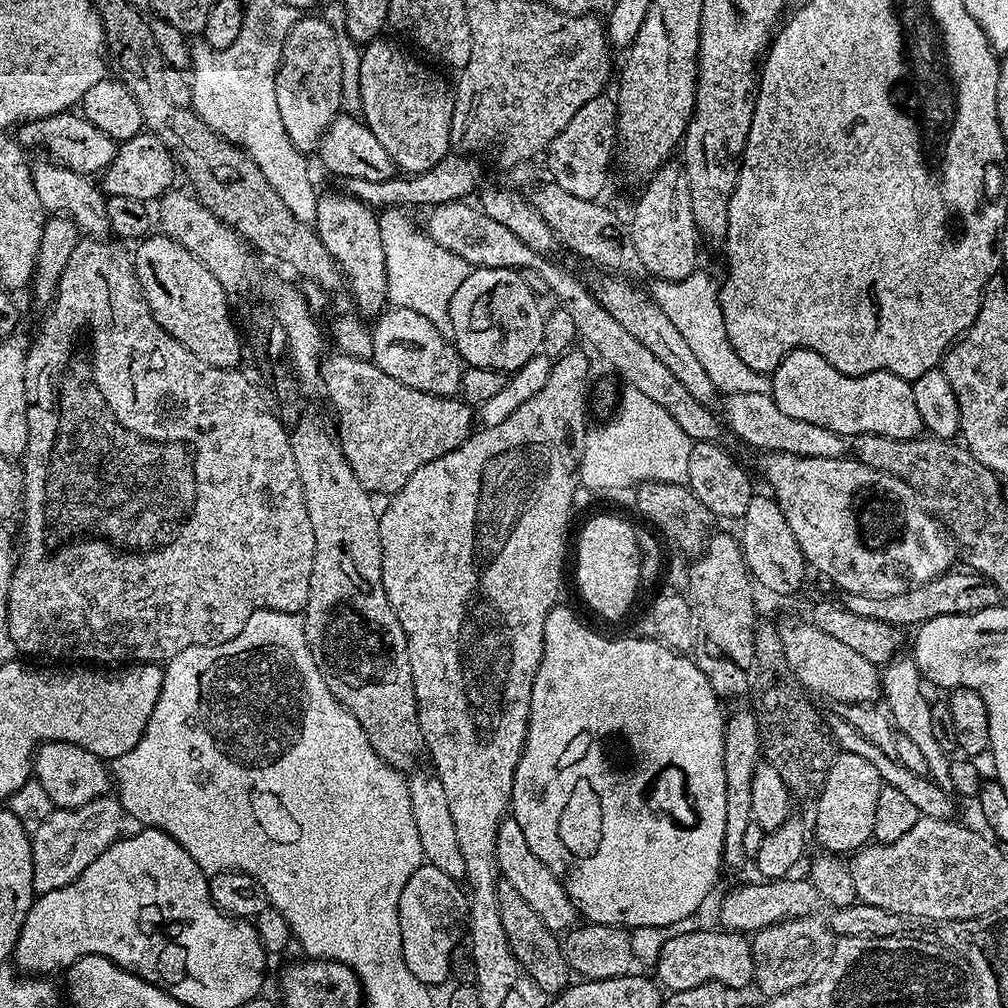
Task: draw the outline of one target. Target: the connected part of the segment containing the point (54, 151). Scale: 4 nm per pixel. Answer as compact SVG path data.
M72 110L59 112L41 120L30 120L26 124L19 125L15 129L14 139L25 150L45 148L49 152L47 155L55 163L60 164L63 168L81 172L82 175L89 178L103 173L104 168L110 166L110 162L118 151L117 141L102 134L102 130L95 128L83 114L77 114Z

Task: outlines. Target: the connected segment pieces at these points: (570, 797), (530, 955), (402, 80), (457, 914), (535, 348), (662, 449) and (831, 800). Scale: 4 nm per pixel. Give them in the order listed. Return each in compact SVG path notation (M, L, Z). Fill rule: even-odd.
M557 606L550 610L546 618L546 630L544 631L544 657L538 666L538 674L534 678L532 697L530 698L530 714L528 715L528 733L524 749L520 755L520 761L514 774L514 786L512 787L512 802L510 805L510 816L522 826L522 834L526 834L526 842L530 842L530 850L538 854L538 858L549 870L560 879L560 885L566 890L566 894L572 900L572 906L585 921L593 924L615 924L629 930L641 928L642 926L666 926L676 924L679 920L687 920L695 917L696 911L704 904L704 899L712 892L716 879L722 873L724 862L724 839L726 838L726 770L724 769L724 725L726 723L725 713L720 713L722 701L716 691L710 686L706 674L702 674L700 667L696 665L695 659L687 655L674 652L670 648L664 648L654 640L647 638L635 638L636 640L607 640L596 632L591 632L574 613L568 608Z
M500 878L496 881L496 893L498 894L498 912L502 918L502 930L506 930L508 946L516 956L516 962L521 969L547 994L555 994L564 991L570 983L570 969L564 962L561 941L557 933L551 932L538 918L538 914L530 907L530 902L510 886L510 882Z
M377 38L363 45L361 51L362 119L368 128L386 146L386 154L396 163L397 169L408 174L429 172L437 162L450 152L450 126L452 125L453 89L436 72L407 56L396 44Z
M427 862L414 870L410 882L402 886L402 898L398 898L400 949L410 974L426 986L442 983L452 968L452 951L460 940L460 932L462 936L461 924L466 916L466 892L460 887L450 874Z
M482 267L469 271L450 302L451 339L461 361L474 368L497 368L502 374L511 374L530 362L543 346L546 317L536 300L537 293L526 286L519 271Z
M625 387L618 396L618 407L611 413L612 420L589 431L584 438L584 455L580 457L578 480L596 492L611 488L628 488L645 484L647 480L683 484L688 479L686 466L694 441L645 394Z
M841 751L830 766L824 789L815 797L816 840L828 854L855 853L873 839L874 809L878 807L878 794L882 781L878 770L858 754Z

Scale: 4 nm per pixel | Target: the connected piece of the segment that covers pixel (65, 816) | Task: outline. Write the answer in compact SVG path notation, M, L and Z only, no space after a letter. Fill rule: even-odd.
M112 794L94 798L94 802L86 802L86 806L56 808L30 836L33 889L43 894L78 879L94 858L102 855L115 840L121 839L120 823L123 820L126 820L124 808Z

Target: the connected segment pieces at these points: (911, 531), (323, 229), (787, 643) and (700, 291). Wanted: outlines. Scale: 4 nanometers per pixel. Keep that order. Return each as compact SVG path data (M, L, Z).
M766 452L759 457L760 472L764 475L764 480L769 484L771 495L774 497L777 506L782 510L790 530L794 530L794 538L802 550L805 561L812 564L824 576L829 576L838 587L844 588L845 593L853 592L863 596L897 596L902 590L902 584L896 581L896 568L904 572L904 576L913 585L925 584L927 580L938 578L944 572L953 567L952 559L957 559L958 548L951 536L948 535L943 524L928 511L922 503L921 497L912 491L912 487L905 480L892 476L889 472L883 472L877 468L866 466L861 460L855 458L822 458L821 456L795 456L785 452Z
M333 190L319 197L316 201L316 223L314 225L318 238L322 238L322 246L334 258L334 262L344 273L346 288L352 291L356 299L355 311L361 317L375 318L385 311L388 298L386 286L386 254L382 250L382 234L380 233L379 215L368 204L363 204L358 198L348 195L347 192Z
M792 620L779 621L780 637L782 638L782 650L786 650L786 662L790 662L790 670L796 676L796 681L803 684L809 693L817 694L821 692L822 695L828 699L828 702L835 702L837 704L870 704L875 705L882 696L882 672L877 665L871 664L866 658L862 658L862 654L858 654L858 650L850 650L850 646L845 646L843 642L838 642L838 638L830 638L830 634L822 634L822 630L818 630L818 626L814 626L810 622L804 624L795 624Z
M703 270L691 272L681 280L657 280L651 281L650 295L652 299L662 306L666 318L674 322L674 327L686 338L690 350L702 362L706 374L716 381L717 385L726 386L728 392L766 392L771 393L771 379L763 372L750 370L746 362L734 354L730 342L726 338L726 322L722 318L722 306L720 305L720 290L717 281L712 281Z

